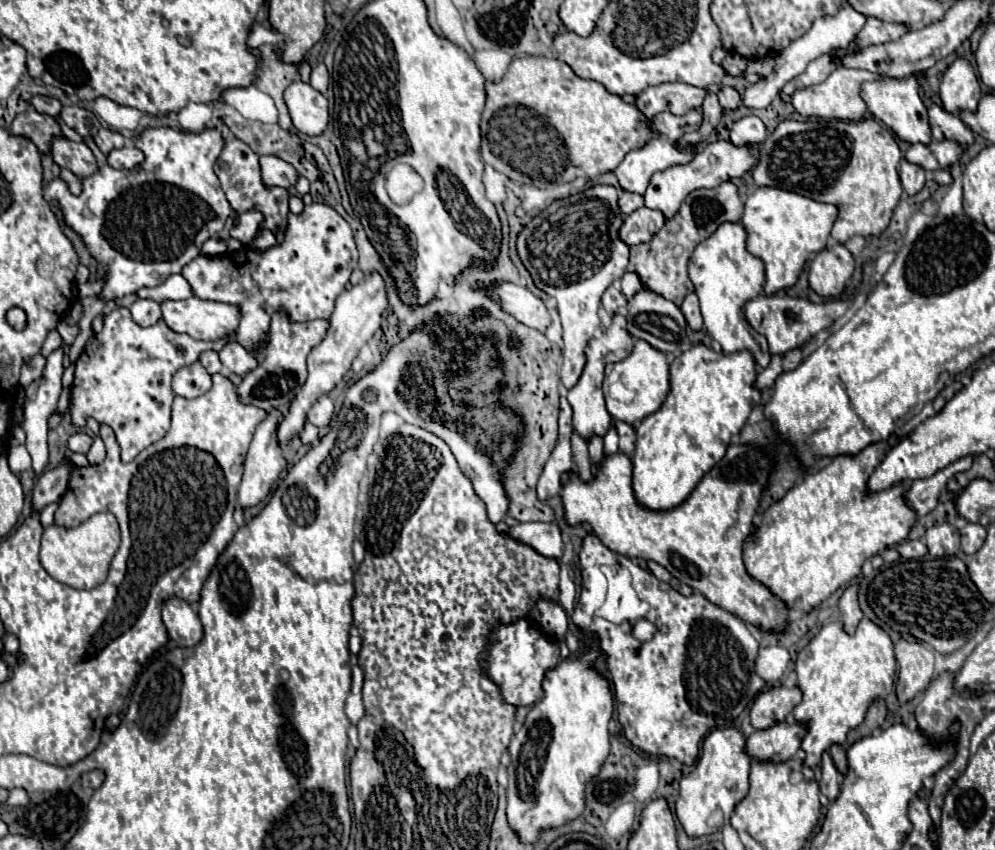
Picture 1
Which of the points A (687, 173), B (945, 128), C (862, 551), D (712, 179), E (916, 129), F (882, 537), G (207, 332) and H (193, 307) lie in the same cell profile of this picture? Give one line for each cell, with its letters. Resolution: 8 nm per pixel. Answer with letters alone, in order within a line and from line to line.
A D
B
C F
E
G H

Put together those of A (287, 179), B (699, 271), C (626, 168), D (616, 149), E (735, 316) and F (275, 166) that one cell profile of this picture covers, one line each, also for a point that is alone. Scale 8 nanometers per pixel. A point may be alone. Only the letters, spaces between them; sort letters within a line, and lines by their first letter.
A F
B E
C
D

